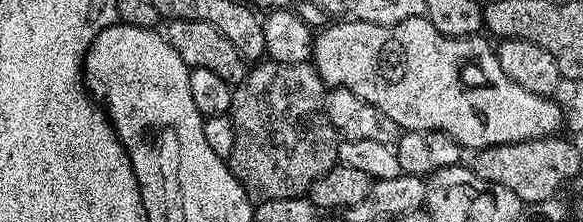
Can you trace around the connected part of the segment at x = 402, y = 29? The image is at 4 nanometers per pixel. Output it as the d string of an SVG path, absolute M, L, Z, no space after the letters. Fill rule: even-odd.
M424 16L409 18L400 24L392 24L391 26L355 22L353 20L345 21L338 22L335 26L329 26L329 24L323 25L315 33L312 65L317 68L319 76L327 87L343 86L344 88L348 88L348 92L356 92L356 96L360 96L360 100L368 100L368 104L372 104L372 108L380 108L380 112L384 112L384 116L392 119L403 131L442 130L444 133L449 134L451 138L457 140L459 146L470 152L486 150L489 146L506 146L510 142L529 142L531 138L549 138L561 131L558 129L562 126L563 107L553 97L533 94L532 92L528 92L528 88L520 88L520 84L512 81L504 72L504 68L500 68L500 60L498 59L495 47L493 45L489 46L482 39L482 36L449 38L440 32L436 32L434 25Z

